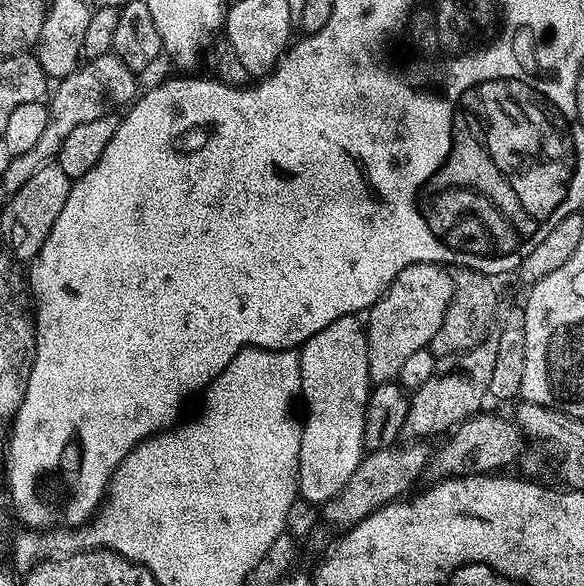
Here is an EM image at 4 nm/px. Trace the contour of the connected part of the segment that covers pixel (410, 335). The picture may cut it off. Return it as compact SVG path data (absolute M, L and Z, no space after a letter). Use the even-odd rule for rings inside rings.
M412 263L391 281L389 288L367 311L365 336L370 384L394 382L407 357L432 344L439 325L443 325L452 296L452 274L440 263Z

